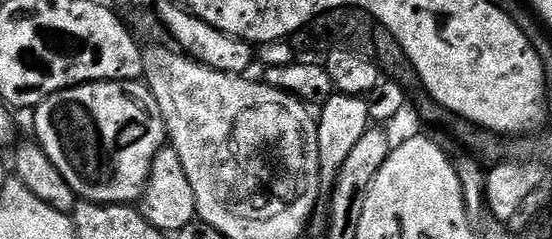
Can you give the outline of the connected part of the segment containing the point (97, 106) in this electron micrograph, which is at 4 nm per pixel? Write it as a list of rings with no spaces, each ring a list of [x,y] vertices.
[[[138,80],[88,82],[85,86],[72,86],[69,90],[49,94],[33,114],[32,126],[42,126],[42,136],[36,140],[38,145],[44,153],[50,150],[48,160],[52,160],[57,169],[62,166],[60,176],[68,180],[79,199],[100,202],[104,206],[134,204],[141,199],[152,160],[168,138],[164,116],[149,85]]]

